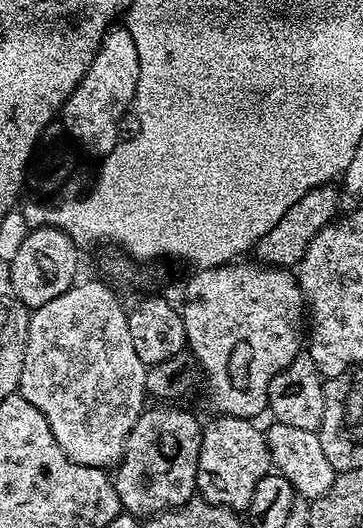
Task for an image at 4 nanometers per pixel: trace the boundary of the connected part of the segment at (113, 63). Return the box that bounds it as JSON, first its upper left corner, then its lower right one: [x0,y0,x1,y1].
[62,28,140,160]

